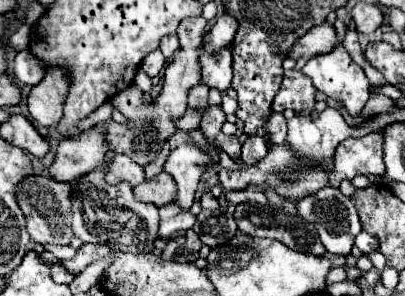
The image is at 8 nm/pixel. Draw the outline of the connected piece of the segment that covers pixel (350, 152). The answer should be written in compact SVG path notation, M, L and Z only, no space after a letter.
M381 133L365 135L361 139L347 139L337 147L331 185L339 187L343 179L351 181L359 173L377 175L377 177L385 173Z

